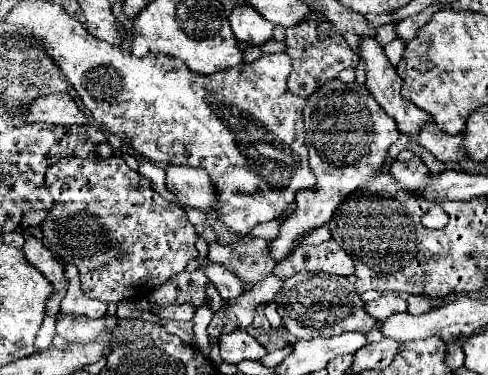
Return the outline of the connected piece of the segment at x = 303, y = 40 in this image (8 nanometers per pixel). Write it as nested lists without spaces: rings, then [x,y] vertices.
[[[306,20],[294,28],[286,30],[286,54],[292,58],[292,72],[288,76],[288,88],[290,92],[308,98],[318,90],[318,86],[324,86],[328,80],[338,78],[338,74],[346,68],[356,68],[358,66],[358,54],[348,46],[344,36],[328,36],[328,38],[318,38],[316,34],[316,20]]]

